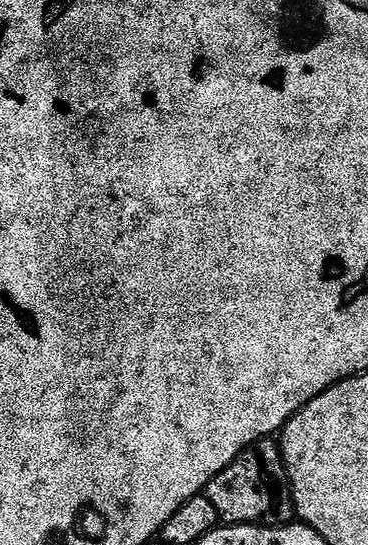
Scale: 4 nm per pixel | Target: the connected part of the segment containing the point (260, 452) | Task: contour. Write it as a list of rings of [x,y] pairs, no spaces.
[[[276,438],[261,439],[248,447],[223,473],[209,482],[207,494],[211,505],[215,505],[217,518],[222,524],[256,523],[266,527],[279,527],[294,522],[293,494],[289,474],[281,456]]]

